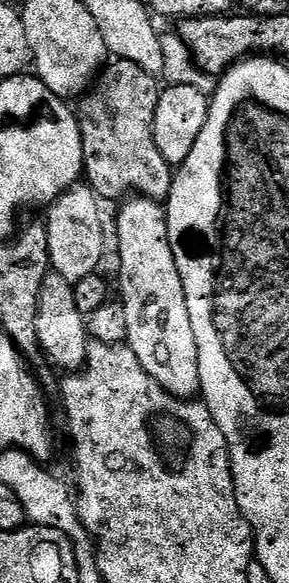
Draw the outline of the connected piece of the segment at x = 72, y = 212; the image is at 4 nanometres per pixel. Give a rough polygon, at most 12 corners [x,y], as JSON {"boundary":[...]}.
{"boundary":[[74,186],[43,224],[50,268],[74,285],[105,255],[98,192]]}

